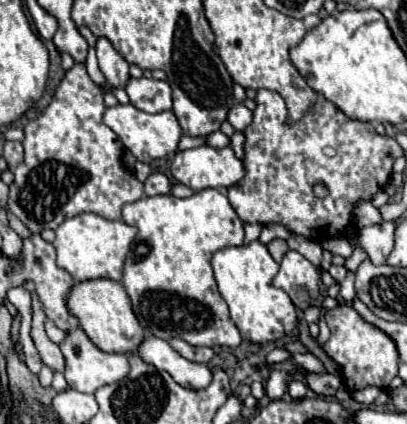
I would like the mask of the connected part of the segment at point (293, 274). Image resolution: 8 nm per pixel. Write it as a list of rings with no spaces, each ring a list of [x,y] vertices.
[[[297,251],[285,253],[281,261],[281,269],[273,279],[273,285],[283,289],[299,309],[305,309],[317,301],[319,283],[321,279],[315,265],[309,263]]]

